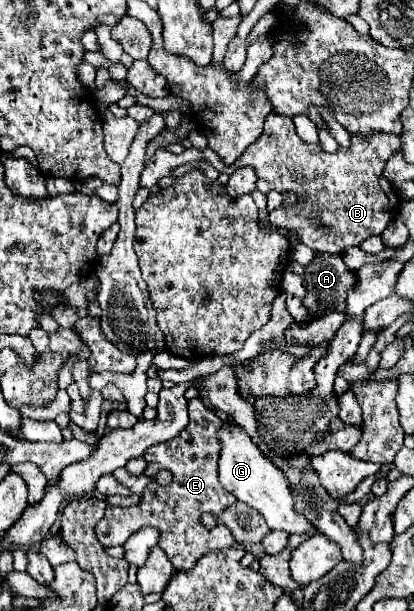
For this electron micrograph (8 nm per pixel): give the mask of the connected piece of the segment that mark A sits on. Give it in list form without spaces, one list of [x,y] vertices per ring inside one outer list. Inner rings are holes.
[[[316,253],[314,261],[306,265],[304,283],[306,295],[302,297],[302,305],[308,309],[306,321],[314,321],[324,317],[338,301],[346,301],[348,291],[356,285],[356,275],[346,267],[342,255]]]

